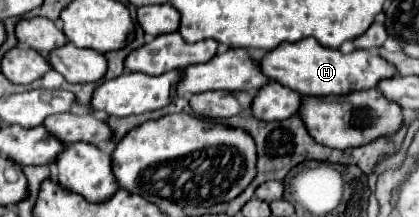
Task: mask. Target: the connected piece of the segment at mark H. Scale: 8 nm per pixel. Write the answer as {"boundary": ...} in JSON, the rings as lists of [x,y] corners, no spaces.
{"boundary":[[[312,38],[300,42],[284,42],[278,48],[266,52],[260,58],[260,70],[268,80],[278,82],[300,96],[328,96],[328,94],[348,94],[354,90],[374,88],[378,80],[394,76],[394,66],[382,60],[376,50],[354,50],[344,54],[334,48],[324,48]]]}

